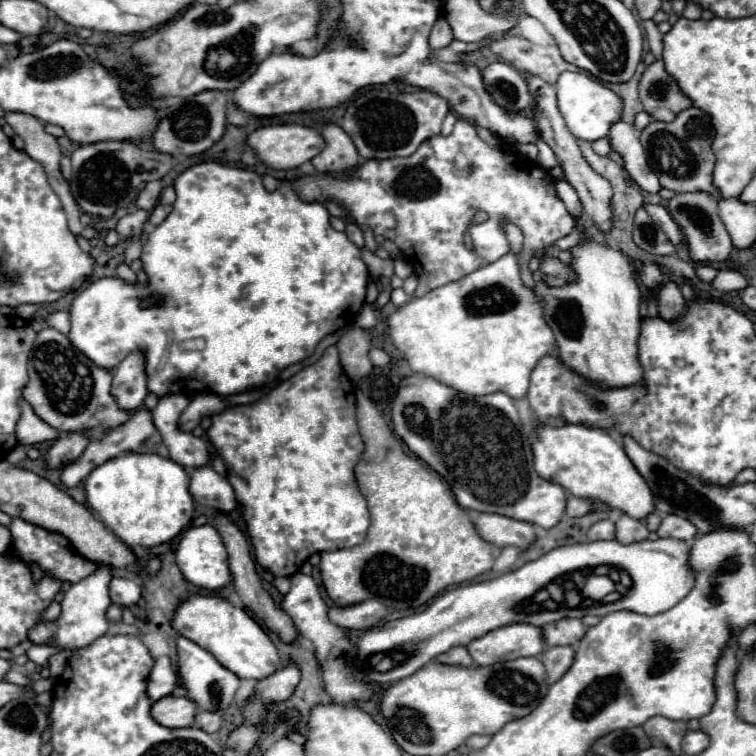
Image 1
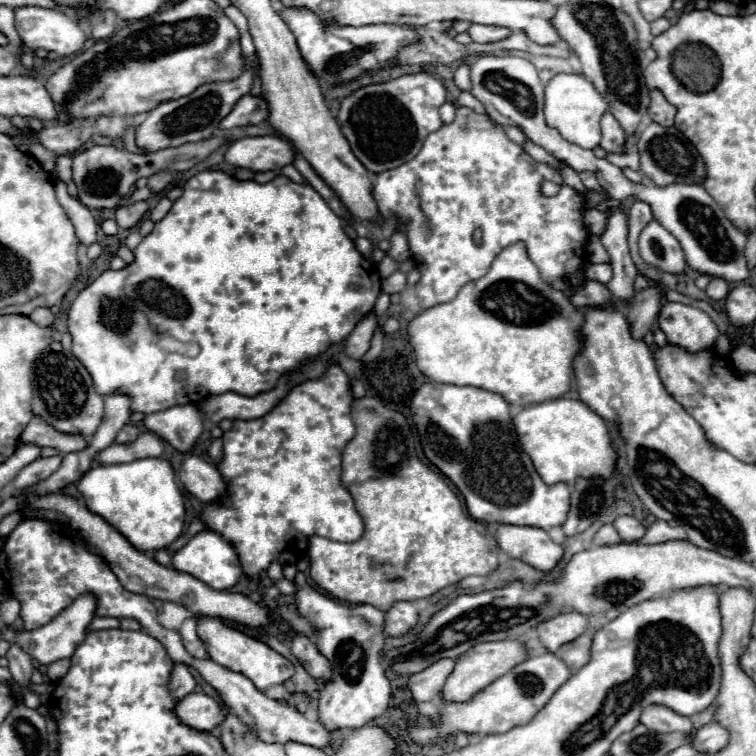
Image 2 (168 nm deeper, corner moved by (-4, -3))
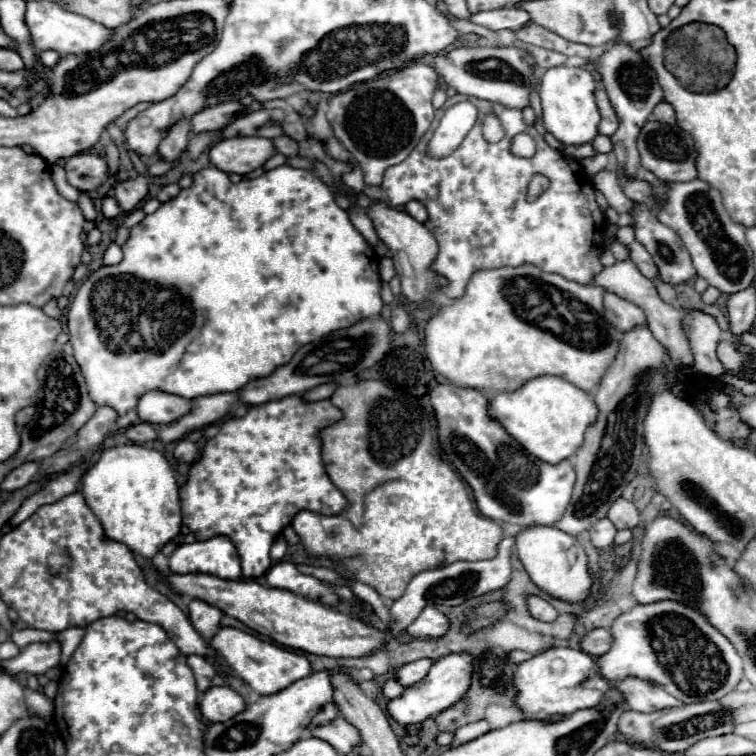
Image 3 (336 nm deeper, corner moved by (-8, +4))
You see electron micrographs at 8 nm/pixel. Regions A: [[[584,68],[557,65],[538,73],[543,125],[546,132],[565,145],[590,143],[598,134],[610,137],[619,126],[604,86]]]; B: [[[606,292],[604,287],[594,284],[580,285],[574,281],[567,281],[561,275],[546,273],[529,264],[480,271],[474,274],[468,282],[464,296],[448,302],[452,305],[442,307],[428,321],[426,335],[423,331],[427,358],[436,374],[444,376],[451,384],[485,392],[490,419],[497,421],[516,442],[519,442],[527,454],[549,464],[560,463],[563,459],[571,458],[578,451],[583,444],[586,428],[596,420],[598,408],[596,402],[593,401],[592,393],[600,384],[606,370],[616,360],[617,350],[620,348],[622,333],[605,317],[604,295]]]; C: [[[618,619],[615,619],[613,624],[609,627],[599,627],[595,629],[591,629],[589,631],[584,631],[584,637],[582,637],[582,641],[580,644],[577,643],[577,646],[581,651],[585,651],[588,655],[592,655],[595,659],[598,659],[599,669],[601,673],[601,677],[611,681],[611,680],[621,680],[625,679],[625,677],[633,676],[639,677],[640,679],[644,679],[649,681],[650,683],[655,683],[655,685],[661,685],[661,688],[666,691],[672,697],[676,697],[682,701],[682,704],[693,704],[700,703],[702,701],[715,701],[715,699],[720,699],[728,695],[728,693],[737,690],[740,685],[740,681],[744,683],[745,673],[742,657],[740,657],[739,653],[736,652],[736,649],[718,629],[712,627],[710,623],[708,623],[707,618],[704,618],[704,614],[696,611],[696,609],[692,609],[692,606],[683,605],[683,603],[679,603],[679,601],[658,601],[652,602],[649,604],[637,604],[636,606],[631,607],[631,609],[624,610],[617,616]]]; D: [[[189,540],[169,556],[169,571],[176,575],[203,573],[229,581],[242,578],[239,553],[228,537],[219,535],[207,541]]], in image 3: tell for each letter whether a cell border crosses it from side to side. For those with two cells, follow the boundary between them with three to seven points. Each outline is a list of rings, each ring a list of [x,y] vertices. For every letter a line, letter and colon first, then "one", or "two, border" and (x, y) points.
A: two, border (600, 83), (593, 90), (595, 105), (600, 115), (597, 124), (598, 133)
B: two, border (486, 393), (511, 391), (525, 380), (551, 374), (561, 376), (591, 394)
C: two, border (608, 627), (612, 636), (611, 647), (598, 659)
D: one

